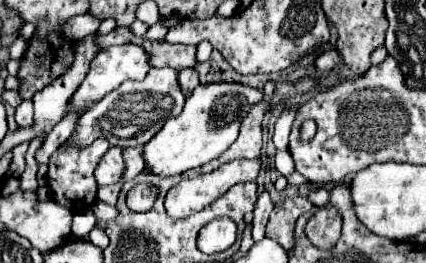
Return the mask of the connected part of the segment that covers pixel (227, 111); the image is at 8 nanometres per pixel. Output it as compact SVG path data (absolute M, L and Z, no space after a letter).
M200 84L192 96L186 98L182 114L178 114L178 118L170 118L170 122L166 122L162 130L142 148L144 168L166 178L218 158L238 138L246 110L250 110L250 106L258 100L262 100L262 92L246 84Z

